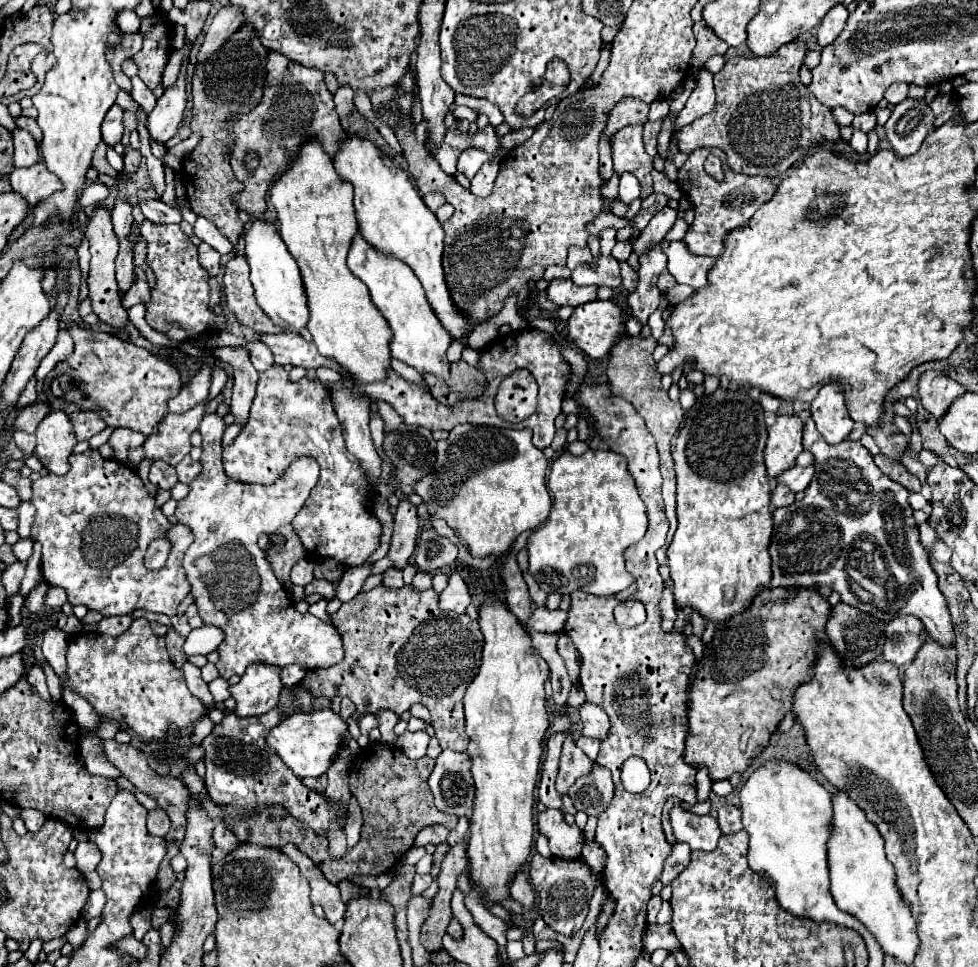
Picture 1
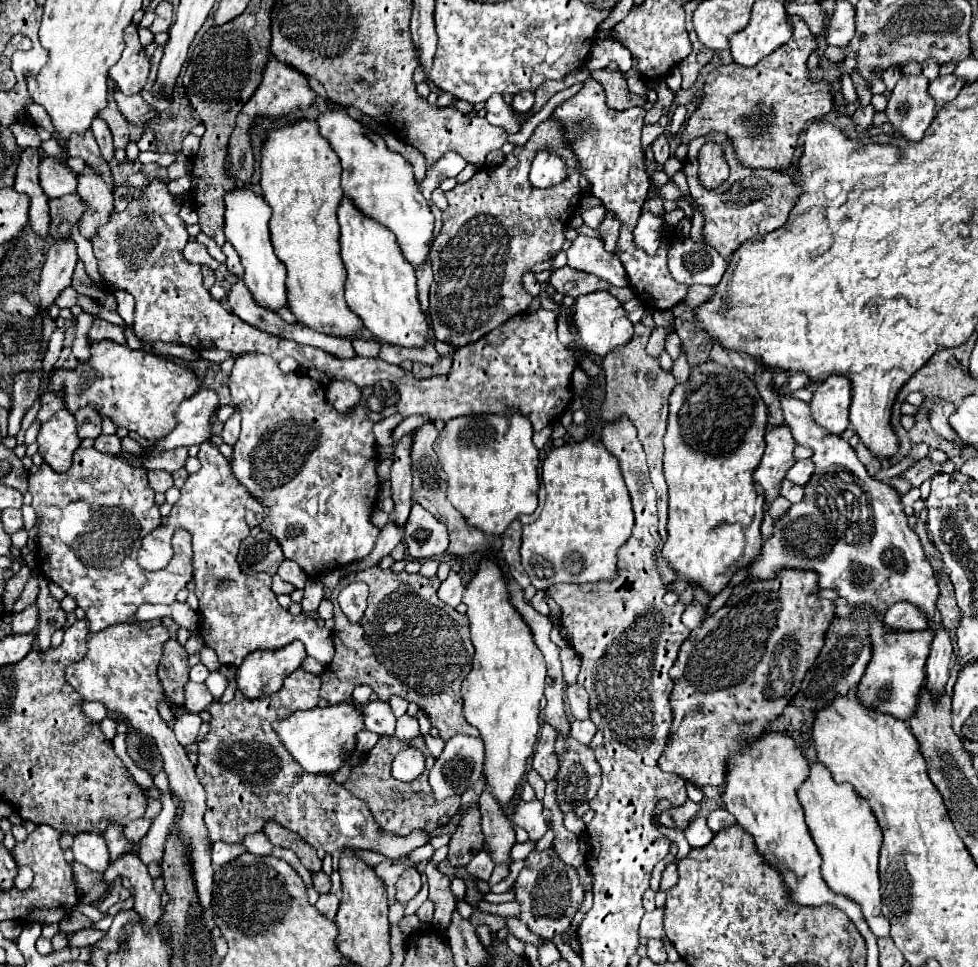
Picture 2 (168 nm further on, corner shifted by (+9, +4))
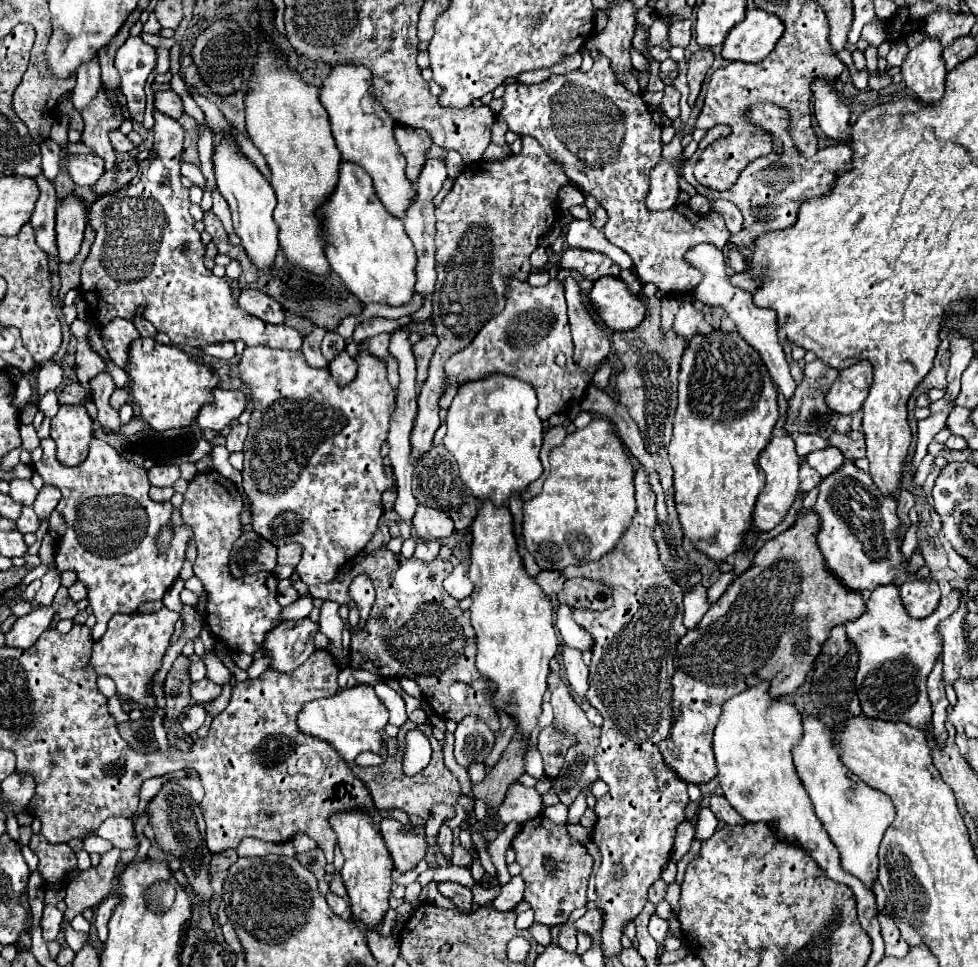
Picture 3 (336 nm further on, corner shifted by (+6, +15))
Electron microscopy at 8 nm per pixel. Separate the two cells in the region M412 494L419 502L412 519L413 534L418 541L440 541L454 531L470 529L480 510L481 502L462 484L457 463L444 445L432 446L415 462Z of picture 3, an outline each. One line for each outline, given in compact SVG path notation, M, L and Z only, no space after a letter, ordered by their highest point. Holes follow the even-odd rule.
M444 445L432 446L415 462L412 477L412 494L419 504L436 508L451 515L455 531L470 529L473 519L480 510L480 501L475 499L468 488L462 484L459 469L451 453Z
M418 504L412 519L413 534L418 541L440 541L455 531L450 514Z

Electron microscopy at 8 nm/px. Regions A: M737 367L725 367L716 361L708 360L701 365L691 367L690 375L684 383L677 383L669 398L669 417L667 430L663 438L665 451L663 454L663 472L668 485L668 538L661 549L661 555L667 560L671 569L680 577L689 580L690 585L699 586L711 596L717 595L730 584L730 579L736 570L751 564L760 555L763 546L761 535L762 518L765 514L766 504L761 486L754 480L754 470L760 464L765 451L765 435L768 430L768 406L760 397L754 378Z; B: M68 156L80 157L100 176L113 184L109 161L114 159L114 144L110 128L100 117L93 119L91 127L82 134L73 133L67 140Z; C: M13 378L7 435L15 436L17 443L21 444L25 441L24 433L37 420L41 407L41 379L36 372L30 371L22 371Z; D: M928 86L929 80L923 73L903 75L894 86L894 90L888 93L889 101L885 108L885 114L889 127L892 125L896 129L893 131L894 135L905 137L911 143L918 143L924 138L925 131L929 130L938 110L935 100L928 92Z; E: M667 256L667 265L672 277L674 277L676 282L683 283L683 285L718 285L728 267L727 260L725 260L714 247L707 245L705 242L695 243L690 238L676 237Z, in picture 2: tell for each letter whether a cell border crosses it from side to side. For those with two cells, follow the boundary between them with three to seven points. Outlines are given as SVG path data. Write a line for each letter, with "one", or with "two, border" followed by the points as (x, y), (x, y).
A: one
B: two, border (89, 127), (102, 157), (107, 162)
C: two, border (38, 399), (21, 416), (18, 432), (14, 435)
D: one
E: one

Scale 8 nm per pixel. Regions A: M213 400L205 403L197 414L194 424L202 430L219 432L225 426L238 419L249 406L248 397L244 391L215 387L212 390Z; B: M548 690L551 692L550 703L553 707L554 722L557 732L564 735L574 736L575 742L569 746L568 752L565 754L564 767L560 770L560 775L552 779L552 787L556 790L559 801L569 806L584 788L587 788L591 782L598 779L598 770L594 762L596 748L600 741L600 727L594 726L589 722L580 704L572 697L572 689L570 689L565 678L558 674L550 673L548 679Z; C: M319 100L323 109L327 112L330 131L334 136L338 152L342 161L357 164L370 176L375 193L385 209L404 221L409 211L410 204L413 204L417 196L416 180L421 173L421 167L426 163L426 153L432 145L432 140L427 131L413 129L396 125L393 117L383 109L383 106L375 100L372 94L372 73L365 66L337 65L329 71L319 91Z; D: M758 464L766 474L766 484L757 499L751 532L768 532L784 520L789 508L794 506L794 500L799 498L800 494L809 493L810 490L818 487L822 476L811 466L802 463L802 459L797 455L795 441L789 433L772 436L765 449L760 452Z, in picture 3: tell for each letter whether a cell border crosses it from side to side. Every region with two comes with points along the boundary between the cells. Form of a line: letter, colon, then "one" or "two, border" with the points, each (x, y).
A: one
B: one
C: two, border (395, 124), (392, 132), (396, 144), (405, 158), (404, 172), (414, 184)
D: two, border (801, 462), (797, 472), (800, 493)

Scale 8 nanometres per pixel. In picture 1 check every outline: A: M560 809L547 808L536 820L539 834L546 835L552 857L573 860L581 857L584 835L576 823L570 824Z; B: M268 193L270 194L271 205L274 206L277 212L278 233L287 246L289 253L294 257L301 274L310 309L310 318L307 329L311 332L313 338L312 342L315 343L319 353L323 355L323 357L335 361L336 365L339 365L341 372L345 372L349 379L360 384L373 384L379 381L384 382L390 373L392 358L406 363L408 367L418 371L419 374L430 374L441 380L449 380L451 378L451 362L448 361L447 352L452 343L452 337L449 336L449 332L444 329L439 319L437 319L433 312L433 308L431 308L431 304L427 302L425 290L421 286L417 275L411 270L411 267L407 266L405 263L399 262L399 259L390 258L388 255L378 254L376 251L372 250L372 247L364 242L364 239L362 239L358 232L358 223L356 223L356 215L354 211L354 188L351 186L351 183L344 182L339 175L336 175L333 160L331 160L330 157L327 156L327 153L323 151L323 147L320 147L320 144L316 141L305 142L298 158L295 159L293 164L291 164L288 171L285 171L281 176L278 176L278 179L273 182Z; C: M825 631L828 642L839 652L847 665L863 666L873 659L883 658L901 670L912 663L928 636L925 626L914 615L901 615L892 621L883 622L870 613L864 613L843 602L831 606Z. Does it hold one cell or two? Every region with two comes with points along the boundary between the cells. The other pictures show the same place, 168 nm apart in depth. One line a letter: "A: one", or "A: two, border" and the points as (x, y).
A: one
B: two, border (358, 232), (350, 244), (346, 265), (364, 284), (374, 306), (390, 326), (392, 357)
C: two, border (886, 622), (883, 640), (880, 657)

